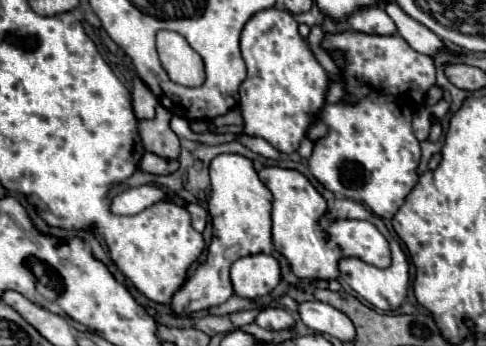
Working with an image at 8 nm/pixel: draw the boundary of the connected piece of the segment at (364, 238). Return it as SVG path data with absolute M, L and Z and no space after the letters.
M263 167L259 171L261 181L273 193L273 245L277 253L281 253L293 273L301 279L337 279L339 277L339 261L345 257L359 257L369 265L379 269L389 267L391 251L385 237L373 223L357 221L357 219L333 219L325 227L321 223L327 213L327 201L323 195L309 183L309 179L295 171L283 167Z

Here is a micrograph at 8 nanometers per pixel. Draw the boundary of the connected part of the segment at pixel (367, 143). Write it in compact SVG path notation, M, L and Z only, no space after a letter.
M359 31L325 33L321 47L327 53L343 53L345 93L353 95L357 101L349 103L347 99L343 99L339 103L323 105L319 117L329 131L313 147L313 153L309 157L309 171L325 189L331 189L337 197L355 199L367 205L375 215L391 219L405 203L405 197L417 185L419 179L417 165L421 159L421 147L413 135L411 119L417 105L423 103L425 93L435 85L435 61L433 57L411 49L401 35L365 35Z

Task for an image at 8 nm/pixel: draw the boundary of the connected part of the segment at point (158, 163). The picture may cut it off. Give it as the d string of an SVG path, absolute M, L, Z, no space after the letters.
M145 153L143 159L139 161L139 169L145 173L153 173L153 175L171 175L177 171L177 167L179 167L177 161L161 159L155 153Z

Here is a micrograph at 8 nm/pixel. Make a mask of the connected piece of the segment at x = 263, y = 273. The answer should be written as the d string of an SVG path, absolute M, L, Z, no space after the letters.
M249 255L231 265L231 283L235 295L259 299L269 295L281 281L279 263L273 255Z

